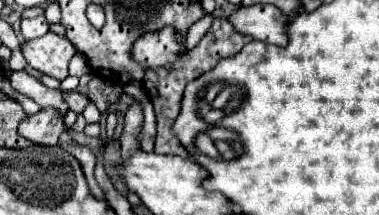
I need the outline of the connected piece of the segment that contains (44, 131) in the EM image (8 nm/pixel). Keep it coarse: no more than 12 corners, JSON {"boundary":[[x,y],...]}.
{"boundary":[[44,108],[18,126],[40,146],[56,146],[64,130],[60,114]]}

